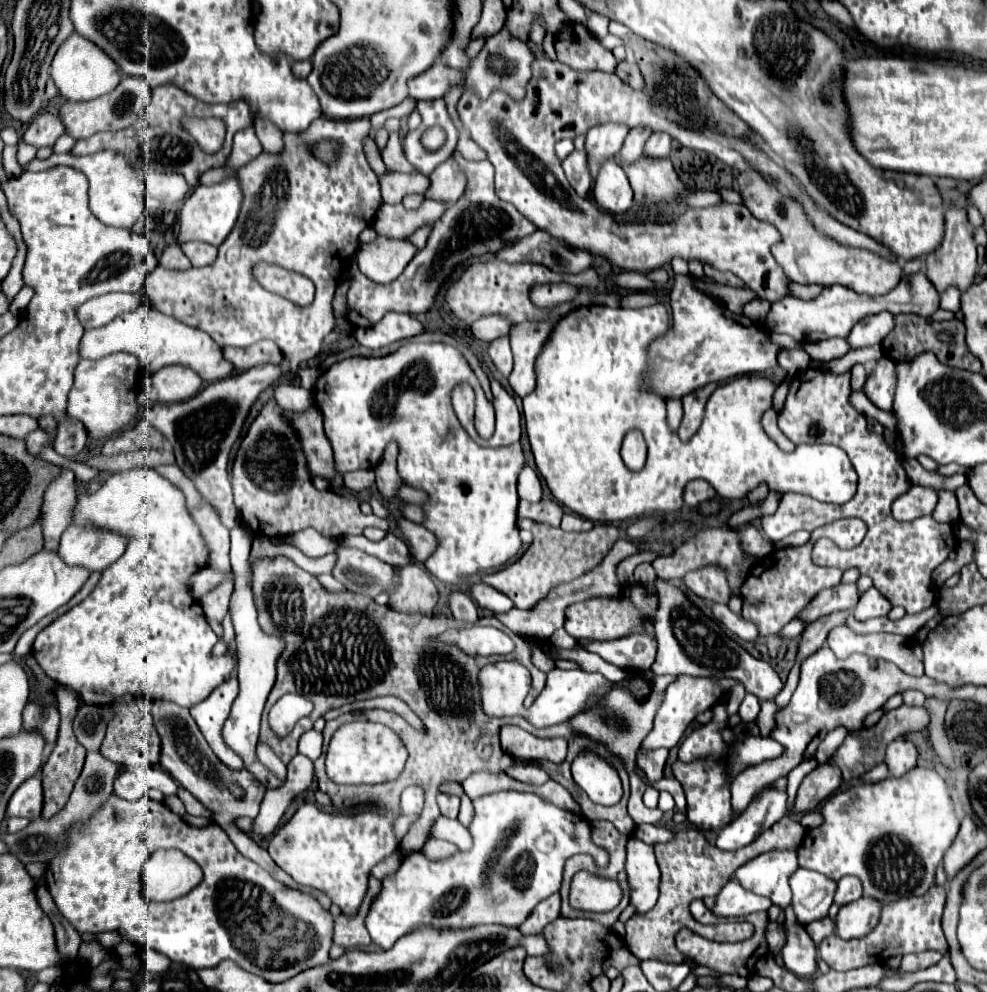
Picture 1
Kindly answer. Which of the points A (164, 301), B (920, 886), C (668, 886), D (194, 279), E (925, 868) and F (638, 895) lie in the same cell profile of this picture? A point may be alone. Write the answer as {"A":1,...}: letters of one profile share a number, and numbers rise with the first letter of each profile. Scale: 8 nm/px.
{"A":1,"B":2,"C":3,"D":1,"E":2,"F":4}

